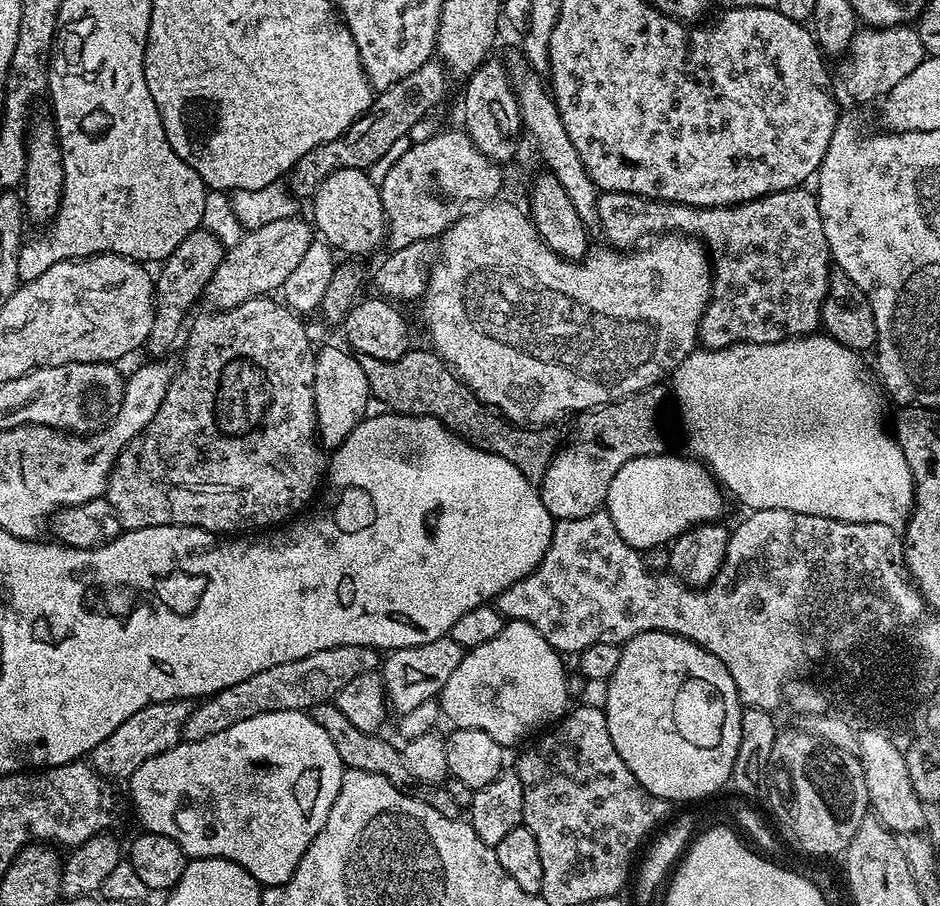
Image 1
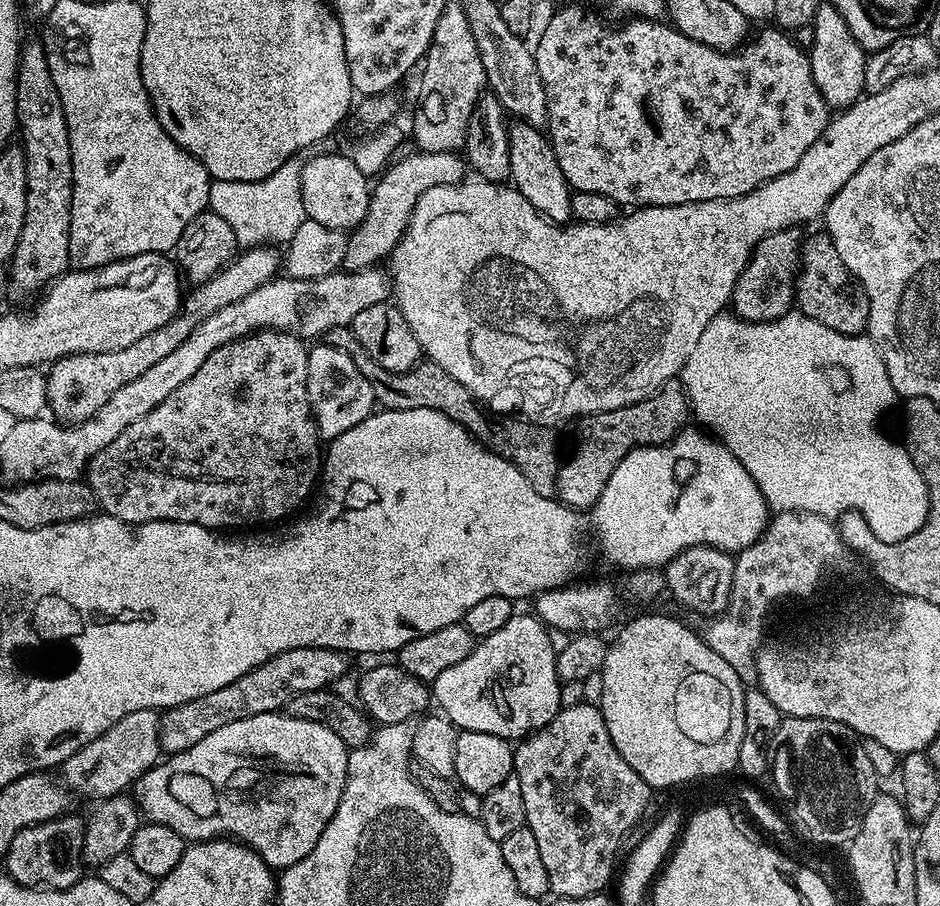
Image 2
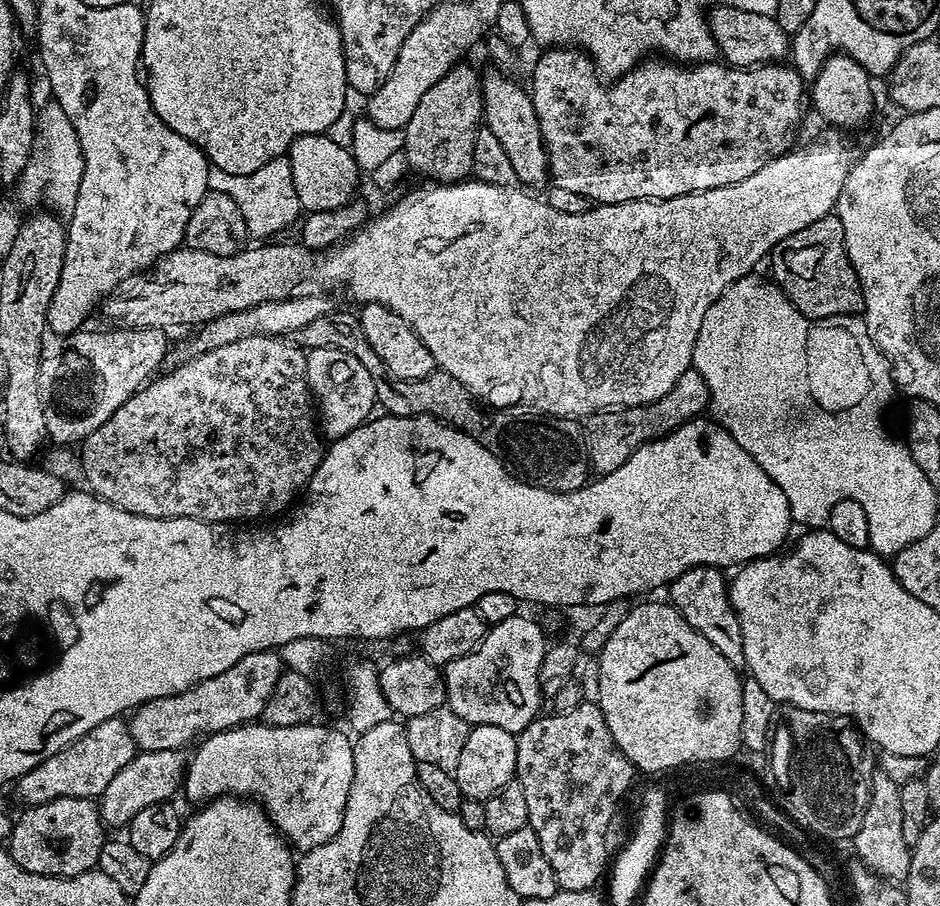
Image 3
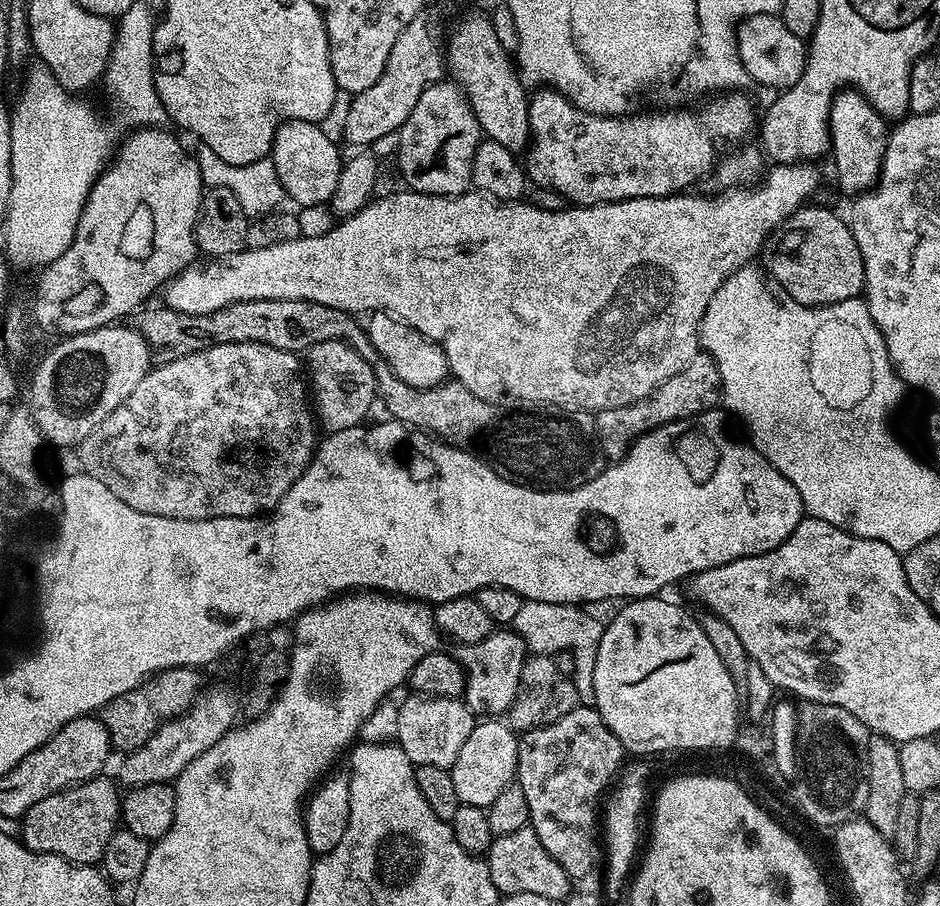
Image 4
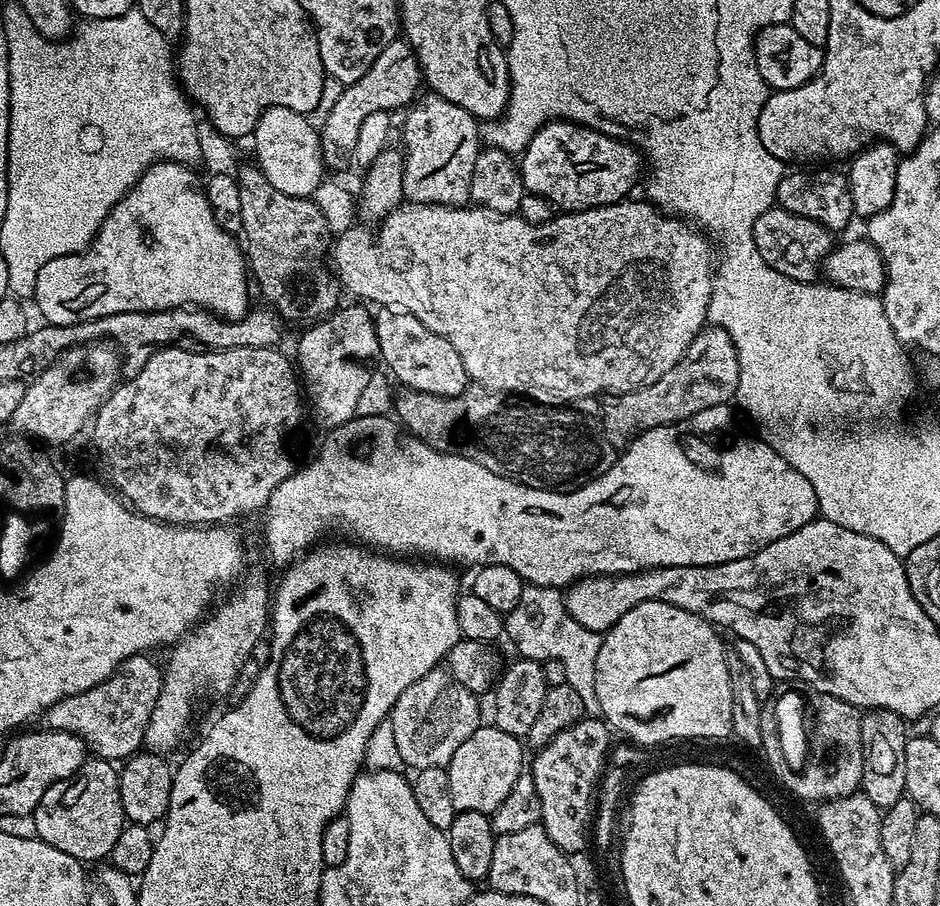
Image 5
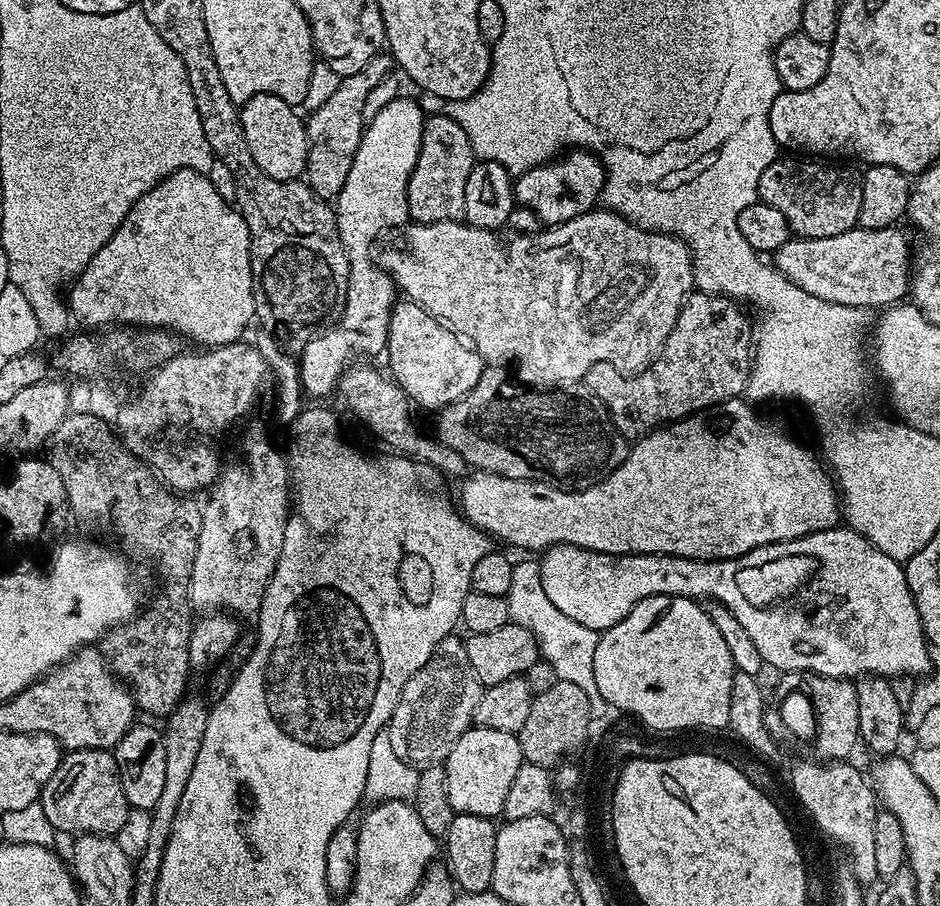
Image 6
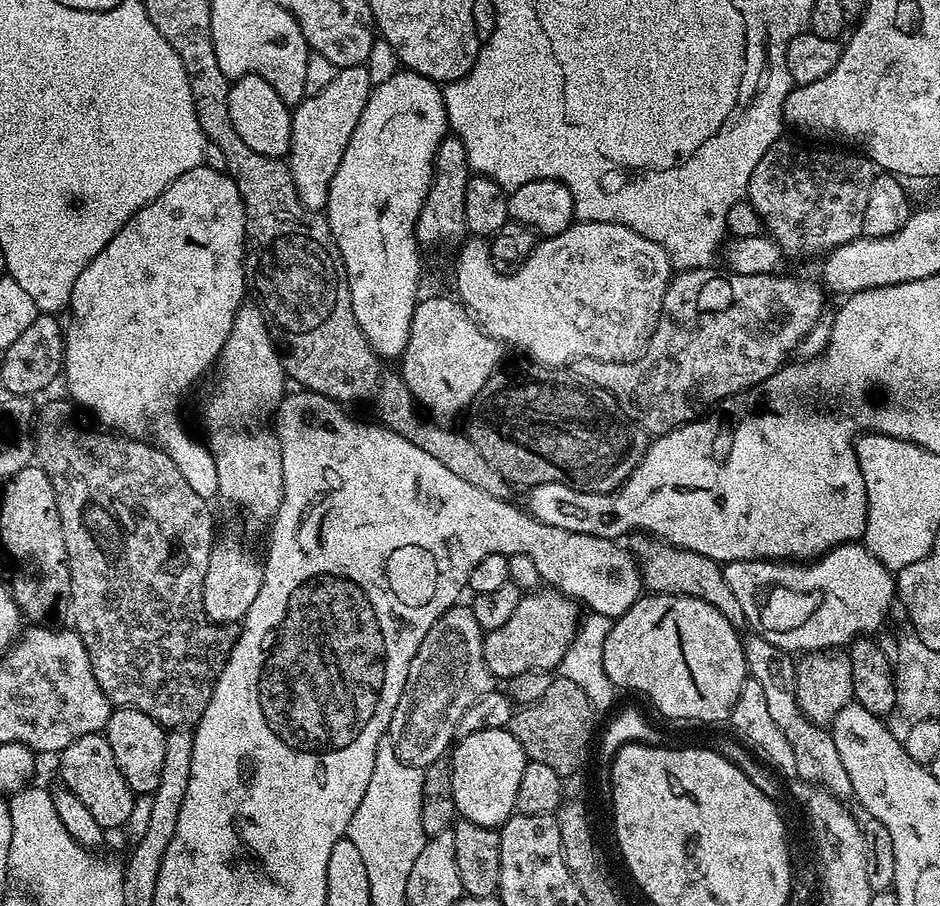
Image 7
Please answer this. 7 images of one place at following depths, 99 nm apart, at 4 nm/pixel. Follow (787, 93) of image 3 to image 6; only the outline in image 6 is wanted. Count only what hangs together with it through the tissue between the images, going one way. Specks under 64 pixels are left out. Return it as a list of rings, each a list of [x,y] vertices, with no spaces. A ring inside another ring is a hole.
[[[568,150],[562,158],[547,160],[542,166],[534,166],[534,170],[526,170],[515,177],[512,189],[519,207],[534,210],[541,225],[555,226],[584,216],[601,203],[605,171],[595,152]]]

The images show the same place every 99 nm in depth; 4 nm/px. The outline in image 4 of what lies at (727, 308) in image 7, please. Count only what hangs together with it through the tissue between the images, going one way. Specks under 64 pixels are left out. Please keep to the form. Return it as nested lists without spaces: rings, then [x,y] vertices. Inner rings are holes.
[[[697,354],[690,358],[690,362],[686,362],[682,370],[678,370],[678,374],[674,374],[674,378],[667,380],[660,388],[655,388],[646,398],[630,402],[626,406],[607,408],[595,413],[597,436],[595,439],[605,457],[615,462],[631,450],[639,436],[645,436],[655,428],[713,411],[721,400],[718,366],[707,354]]]

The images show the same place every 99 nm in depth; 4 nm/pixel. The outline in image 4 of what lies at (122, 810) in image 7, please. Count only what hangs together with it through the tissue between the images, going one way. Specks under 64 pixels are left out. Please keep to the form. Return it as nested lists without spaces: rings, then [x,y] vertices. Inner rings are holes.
[[[105,778],[87,780],[84,784],[75,784],[73,788],[63,788],[61,792],[50,794],[50,798],[42,798],[22,817],[22,843],[30,852],[45,852],[61,856],[72,864],[99,865],[104,858],[104,851],[111,836],[118,831],[122,820],[122,796],[116,793],[117,785]]]

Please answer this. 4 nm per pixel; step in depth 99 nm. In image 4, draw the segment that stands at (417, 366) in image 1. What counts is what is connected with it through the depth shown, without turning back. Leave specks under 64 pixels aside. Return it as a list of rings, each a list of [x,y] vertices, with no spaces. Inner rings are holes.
[[[247,300],[222,306],[222,310],[208,314],[182,314],[163,306],[146,308],[135,313],[134,327],[142,334],[148,343],[149,353],[157,361],[177,360],[210,346],[238,342],[265,344],[278,350],[304,354],[316,344],[340,340],[350,345],[374,370],[376,395],[379,403],[384,403],[391,419],[399,420],[401,425],[409,429],[421,428],[424,431],[421,433],[442,440],[445,444],[473,452],[502,478],[546,492],[561,492],[574,490],[598,478],[598,474],[605,470],[604,453],[590,436],[588,441],[587,434],[579,432],[568,421],[571,419],[563,415],[549,414],[544,410],[523,412],[520,406],[503,408],[503,403],[478,398],[455,378],[449,378],[432,388],[419,388],[410,386],[410,382],[402,382],[402,378],[394,375],[386,361],[376,353],[368,340],[365,325],[361,321],[359,324],[356,321],[359,319],[351,312],[309,300]]]

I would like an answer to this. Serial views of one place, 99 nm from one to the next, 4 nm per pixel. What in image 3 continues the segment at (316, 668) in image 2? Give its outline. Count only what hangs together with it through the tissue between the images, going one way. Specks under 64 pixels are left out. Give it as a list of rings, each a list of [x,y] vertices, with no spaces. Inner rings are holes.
[[[279,651],[255,652],[234,662],[230,670],[214,674],[214,678],[206,678],[193,688],[170,694],[166,698],[147,700],[137,706],[130,716],[132,737],[137,749],[142,752],[183,749],[184,744],[191,745],[205,734],[224,732],[239,724],[259,721],[266,704],[275,694],[281,671]]]

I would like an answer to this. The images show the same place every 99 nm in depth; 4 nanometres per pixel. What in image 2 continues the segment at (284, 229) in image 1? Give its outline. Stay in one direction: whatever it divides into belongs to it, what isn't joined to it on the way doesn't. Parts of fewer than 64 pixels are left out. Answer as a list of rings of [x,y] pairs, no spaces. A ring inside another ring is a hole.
[[[261,246],[249,247],[247,250],[241,251],[231,263],[225,265],[220,272],[216,272],[211,279],[204,283],[197,283],[193,287],[192,289],[194,290],[189,296],[187,293],[180,311],[172,317],[170,322],[166,322],[166,326],[158,326],[158,330],[150,330],[150,334],[138,338],[138,342],[130,342],[130,346],[126,346],[122,350],[79,352],[73,356],[64,356],[60,360],[55,361],[49,367],[52,369],[47,369],[46,372],[48,381],[47,407],[50,412],[52,408],[53,413],[51,412],[51,415],[59,423],[69,426],[80,424],[82,421],[91,418],[99,408],[106,406],[106,402],[110,398],[110,394],[114,394],[114,390],[126,386],[126,382],[134,382],[134,378],[138,378],[138,374],[143,374],[145,370],[150,370],[150,366],[154,366],[154,362],[162,362],[162,358],[166,358],[166,354],[171,354],[172,351],[178,350],[178,346],[182,346],[182,342],[186,342],[186,338],[190,336],[194,326],[206,322],[206,318],[210,318],[210,314],[214,314],[214,310],[222,310],[222,306],[230,306],[230,302],[238,302],[238,298],[246,298],[246,294],[258,290],[258,286],[270,282],[282,268],[281,253],[279,252],[278,254],[275,250],[277,249],[272,246]]]

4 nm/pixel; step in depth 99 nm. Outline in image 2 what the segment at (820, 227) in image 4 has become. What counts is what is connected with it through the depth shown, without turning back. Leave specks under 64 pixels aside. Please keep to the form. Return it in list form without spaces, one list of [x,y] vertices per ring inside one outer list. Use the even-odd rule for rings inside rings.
[[[826,234],[803,241],[794,304],[801,316],[814,318],[814,322],[822,322],[822,326],[830,326],[847,336],[859,336],[868,326],[870,306],[864,287],[844,265],[834,242]]]

